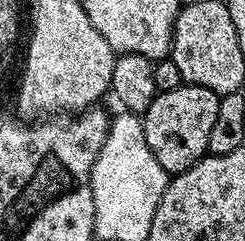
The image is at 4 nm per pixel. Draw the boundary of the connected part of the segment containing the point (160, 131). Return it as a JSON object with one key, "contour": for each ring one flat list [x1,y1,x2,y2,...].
{"contour":[[181,84,178,90,157,92,154,102,142,113,146,146,170,174,185,172,205,156,210,142,210,129,218,114,220,97,197,84]]}

